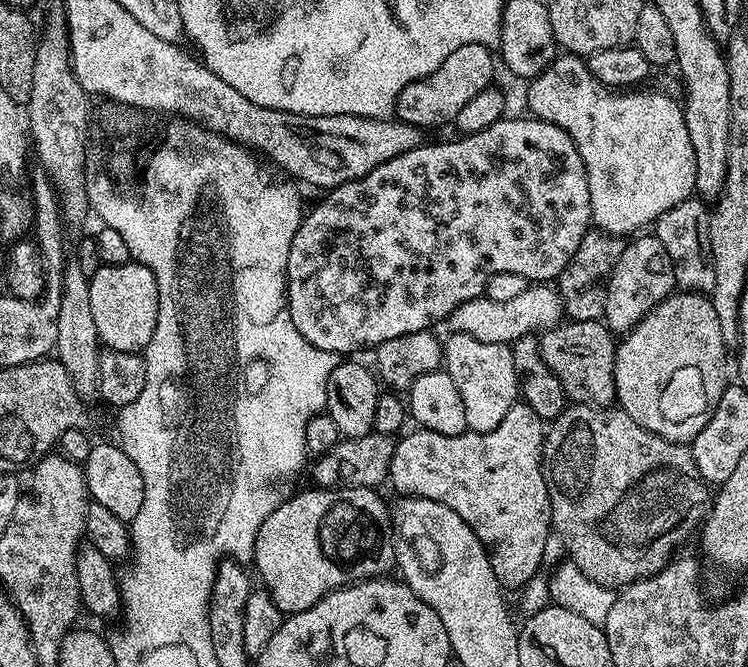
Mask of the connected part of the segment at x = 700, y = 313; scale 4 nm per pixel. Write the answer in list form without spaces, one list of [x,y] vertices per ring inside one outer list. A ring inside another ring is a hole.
[[[673,291],[671,296],[666,297],[658,306],[654,306],[654,310],[650,310],[650,314],[646,314],[640,319],[633,326],[632,331],[627,333],[617,343],[616,357],[614,358],[615,403],[623,412],[630,414],[630,418],[634,418],[634,422],[638,422],[638,426],[642,426],[662,438],[672,440],[676,444],[688,444],[702,430],[702,426],[706,426],[706,422],[710,422],[710,414],[714,414],[714,406],[718,406],[718,398],[722,398],[722,394],[724,393],[726,387],[724,367],[727,364],[729,367],[730,364],[730,356],[728,360],[728,356],[724,351],[726,351],[726,345],[722,338],[722,326],[718,326],[718,314],[714,314],[714,306],[712,305],[711,299],[707,295],[698,292]]]

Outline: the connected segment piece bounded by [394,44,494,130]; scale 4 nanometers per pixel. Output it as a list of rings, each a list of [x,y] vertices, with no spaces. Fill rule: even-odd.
[[[486,44],[458,46],[458,50],[451,52],[442,66],[434,70],[434,74],[410,82],[410,86],[401,90],[396,99],[395,119],[413,124],[421,130],[440,128],[443,124],[451,125],[458,110],[462,110],[462,106],[466,106],[474,94],[486,90],[493,83],[492,56],[494,60],[493,49]]]

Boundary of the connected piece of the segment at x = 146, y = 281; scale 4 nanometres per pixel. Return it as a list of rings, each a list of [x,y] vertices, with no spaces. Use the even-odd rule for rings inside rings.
[[[135,262],[122,266],[101,266],[89,281],[90,314],[94,314],[94,326],[100,335],[100,343],[114,352],[143,353],[150,338],[154,338],[154,326],[158,322],[158,282],[146,267]]]

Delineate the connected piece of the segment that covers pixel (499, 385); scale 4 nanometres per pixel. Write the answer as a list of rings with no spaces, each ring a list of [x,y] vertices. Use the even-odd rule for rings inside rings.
[[[451,333],[447,338],[442,346],[444,371],[450,374],[458,389],[468,429],[471,432],[488,433],[502,422],[507,410],[517,403],[520,396],[511,347],[507,344],[480,342],[466,334]]]

